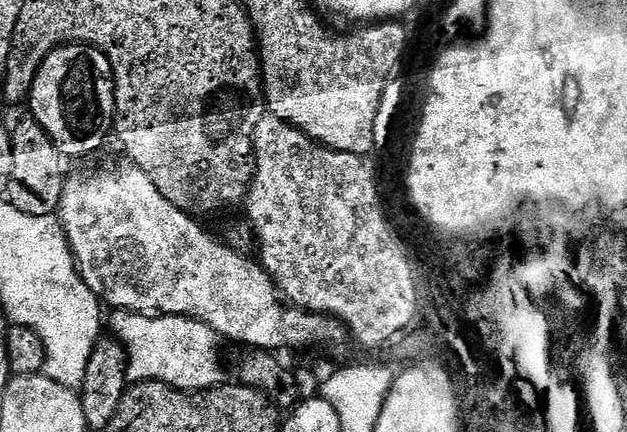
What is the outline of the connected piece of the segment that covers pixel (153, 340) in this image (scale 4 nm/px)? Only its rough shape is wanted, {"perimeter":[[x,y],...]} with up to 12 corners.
{"perimeter":[[118,310],[133,383],[208,391],[219,336],[182,315]]}

